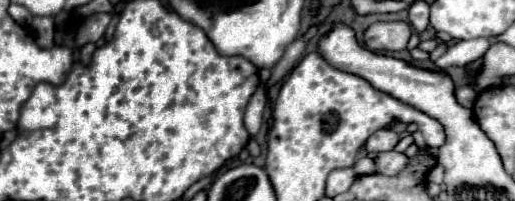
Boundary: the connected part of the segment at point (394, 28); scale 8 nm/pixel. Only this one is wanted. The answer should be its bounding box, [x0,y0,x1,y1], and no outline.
[363,21,411,51]

